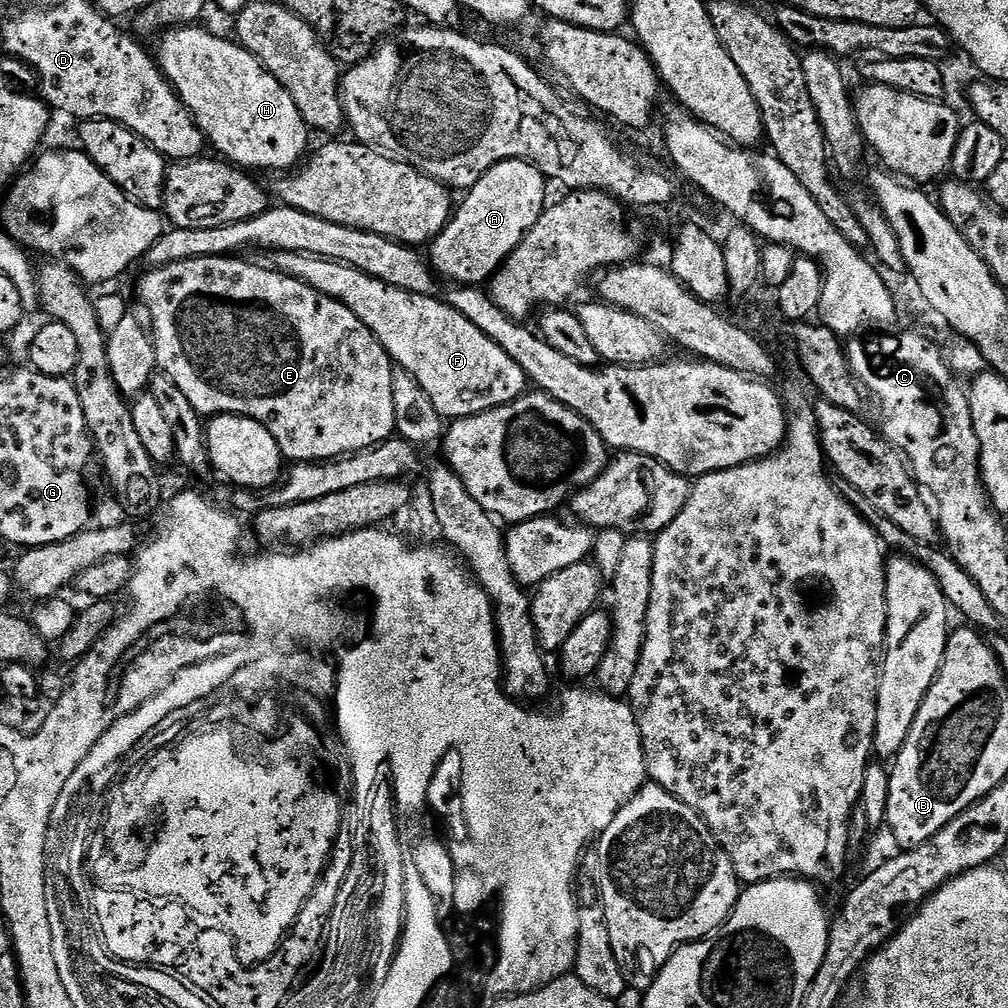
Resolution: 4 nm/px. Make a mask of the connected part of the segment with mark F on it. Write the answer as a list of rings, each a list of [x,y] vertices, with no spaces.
[[[272,252],[270,258],[271,267],[277,272],[304,280],[314,290],[342,301],[380,339],[393,361],[414,377],[440,415],[449,421],[463,420],[466,416],[479,416],[481,412],[489,412],[492,408],[509,404],[511,400],[517,400],[519,396],[524,395],[526,377],[522,366],[518,366],[518,362],[514,362],[514,358],[510,358],[510,354],[506,354],[502,346],[486,338],[486,334],[482,334],[482,330],[478,330],[474,322],[470,322],[443,299],[436,300],[435,295],[419,296],[395,288],[366,275],[362,270],[352,268],[348,264],[339,264],[336,260],[322,260],[304,256],[300,252]]]

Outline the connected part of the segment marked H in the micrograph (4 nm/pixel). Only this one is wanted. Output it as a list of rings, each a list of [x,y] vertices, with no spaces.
[[[180,26],[175,30],[165,31],[159,37],[158,63],[160,71],[171,82],[172,89],[180,95],[181,102],[192,112],[196,124],[204,132],[205,141],[211,147],[213,144],[225,161],[244,170],[265,168],[268,172],[284,174],[295,169],[309,151],[310,129],[304,123],[298,106],[294,106],[294,98],[290,98],[287,90],[239,43],[231,39],[223,40],[204,28],[192,27],[196,26]]]

